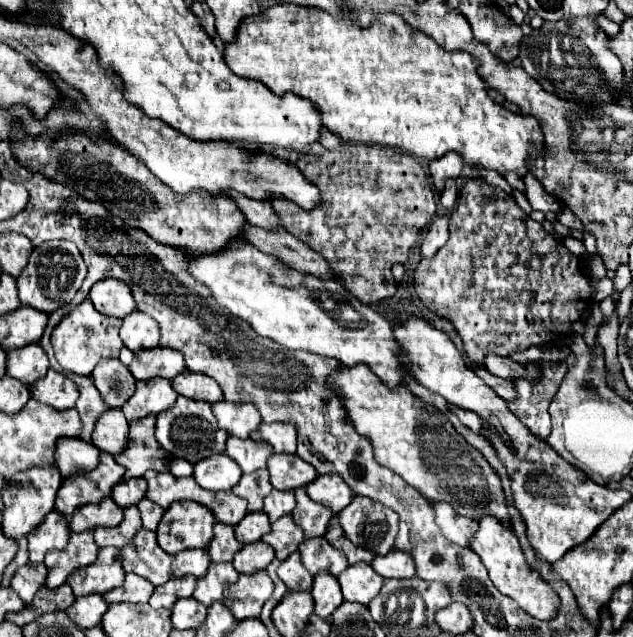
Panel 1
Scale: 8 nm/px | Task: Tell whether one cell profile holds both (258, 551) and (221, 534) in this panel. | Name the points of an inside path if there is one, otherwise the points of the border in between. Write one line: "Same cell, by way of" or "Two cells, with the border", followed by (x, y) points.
Two cells, with the border (232, 563), (232, 559), (235, 557), (235, 554), (239, 552), (239, 550), (241, 550), (241, 548), (243, 548), (244, 545)

